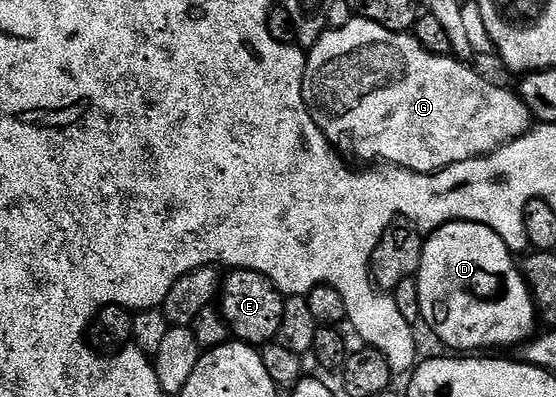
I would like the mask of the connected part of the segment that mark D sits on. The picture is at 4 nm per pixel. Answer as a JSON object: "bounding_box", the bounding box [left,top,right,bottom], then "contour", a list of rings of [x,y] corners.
{"bounding_box":[415,220,539,354],"contour":[[[453,220],[428,233],[423,243],[423,254],[415,277],[418,286],[421,320],[443,343],[457,354],[477,354],[480,348],[520,346],[534,335],[539,324],[539,313],[521,273],[515,253],[491,230],[470,220]]]}

